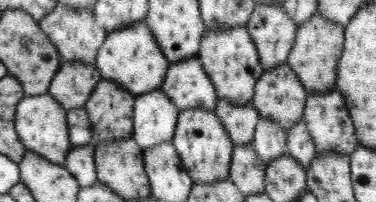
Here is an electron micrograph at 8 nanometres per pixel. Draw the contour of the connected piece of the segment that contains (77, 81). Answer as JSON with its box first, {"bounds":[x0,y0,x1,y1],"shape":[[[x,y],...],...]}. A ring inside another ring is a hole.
{"bounds":[49,63,102,113],"shape":[[[62,63],[60,72],[51,81],[49,92],[68,113],[74,108],[82,108],[88,102],[100,80],[102,76],[95,64]]]}

